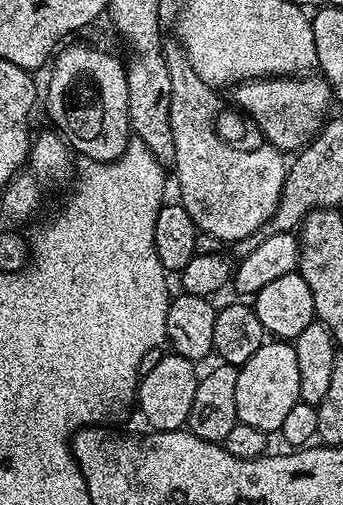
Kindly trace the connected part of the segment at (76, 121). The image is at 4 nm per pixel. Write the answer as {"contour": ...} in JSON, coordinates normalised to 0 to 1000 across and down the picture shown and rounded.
{"contour":[[[192,89],[160,107],[146,129],[140,232],[236,313],[344,315],[373,297],[379,277],[370,135],[332,107],[280,89]]]}

